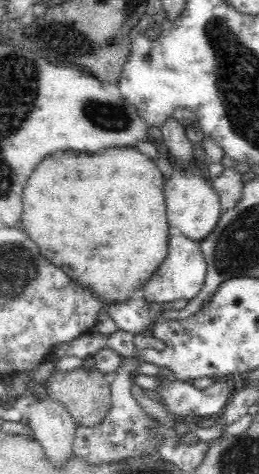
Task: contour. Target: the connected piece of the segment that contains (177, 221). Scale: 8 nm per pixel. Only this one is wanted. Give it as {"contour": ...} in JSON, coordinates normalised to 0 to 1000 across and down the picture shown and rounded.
{"contour":[[[680,357],[664,378],[633,386],[629,397],[653,496],[703,494],[737,506],[780,508],[834,479],[861,447],[819,380],[780,378],[780,369],[741,357]]]}

